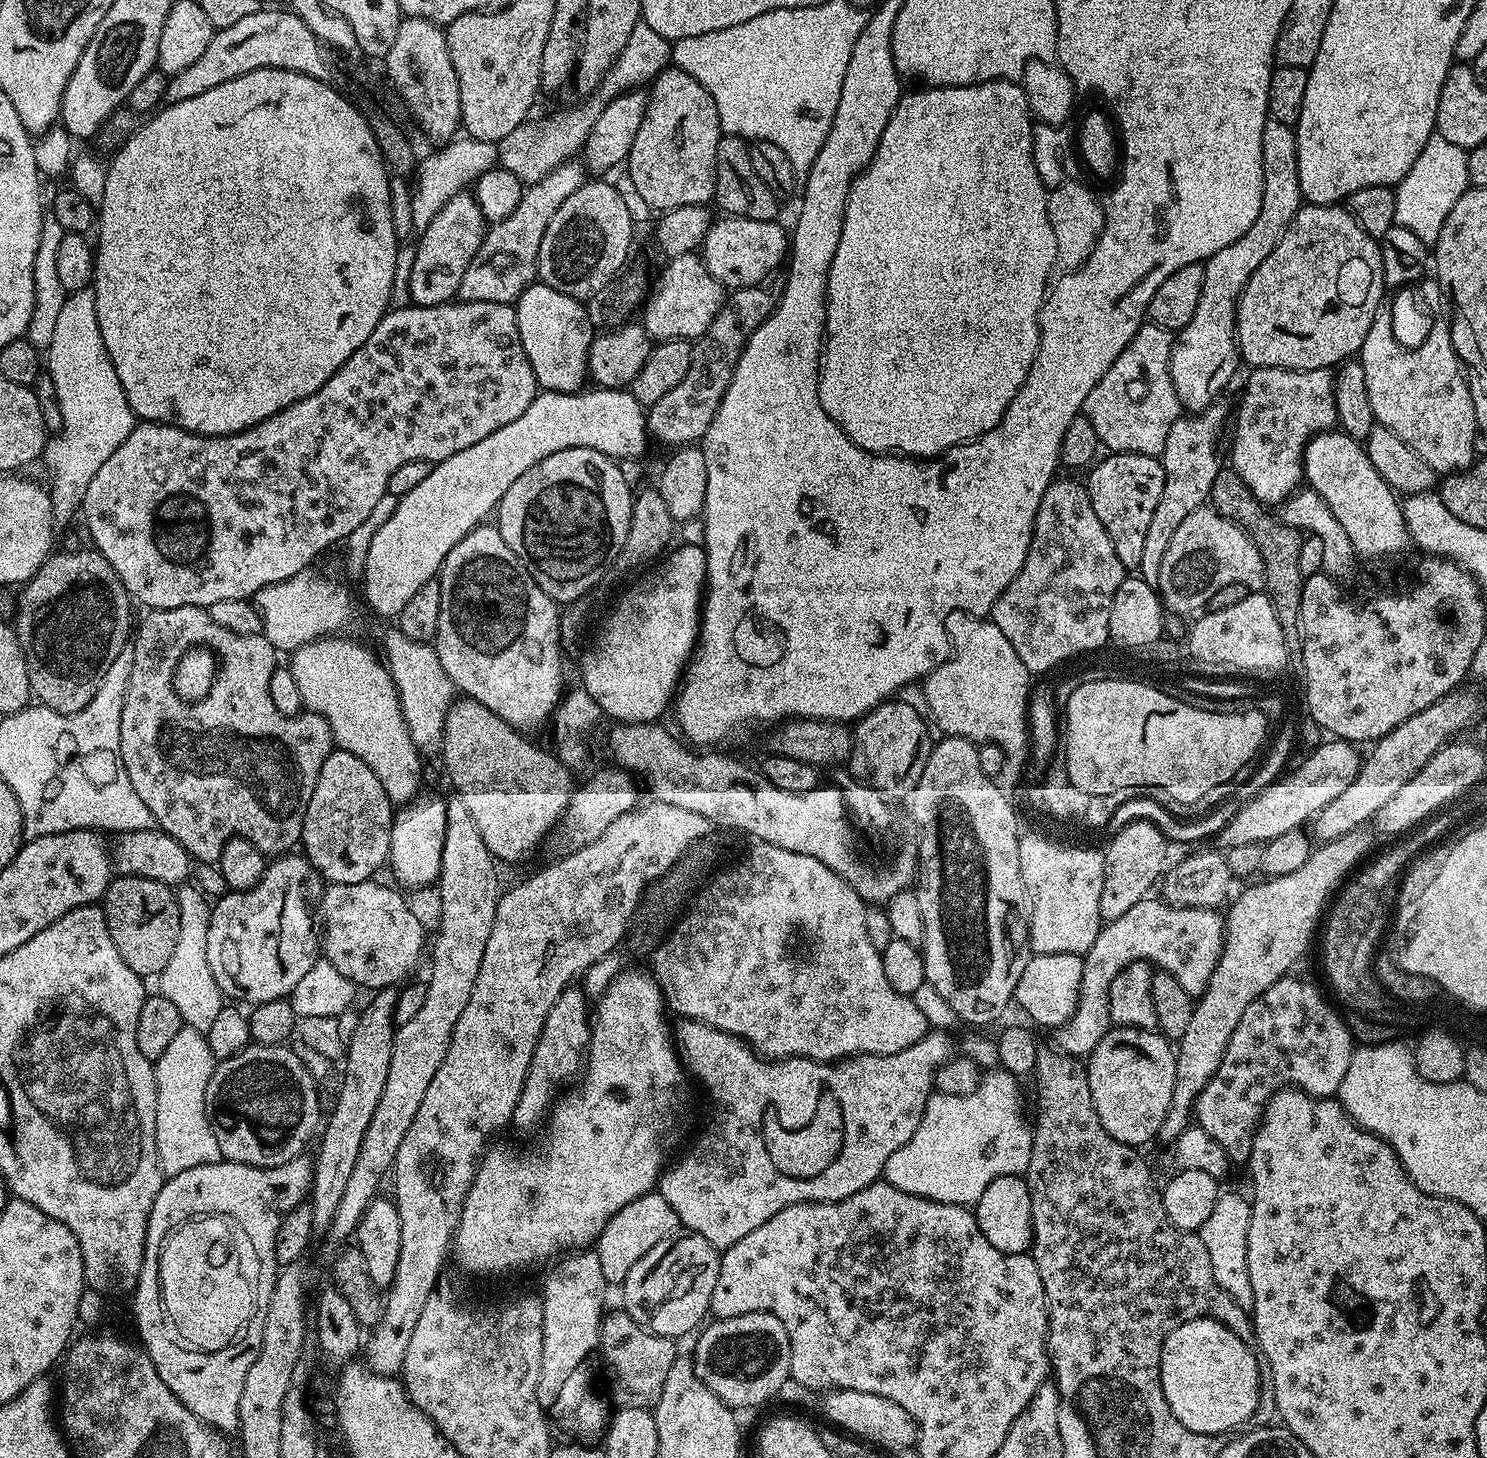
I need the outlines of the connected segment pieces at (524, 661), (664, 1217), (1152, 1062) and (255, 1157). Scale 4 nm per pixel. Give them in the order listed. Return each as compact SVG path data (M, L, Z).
M485 522L466 533L456 543L454 550L450 550L450 554L444 560L443 568L438 573L440 589L442 590L442 614L438 614L438 630L436 631L434 647L442 662L442 670L446 670L446 674L452 679L453 685L459 691L460 688L464 691L461 693L465 697L477 700L482 706L486 706L494 714L498 714L498 718L505 720L511 728L528 730L524 728L536 728L551 712L553 715L562 700L562 691L560 692L561 613L556 612L557 601L551 600L538 586L538 582L534 582L534 578L528 572L528 565L518 558L518 554L514 554L514 550L510 550L510 546L506 546L499 527L492 525L491 528L490 525L491 523Z
M659 1191L647 1192L644 1196L639 1196L634 1202L622 1206L618 1214L614 1214L606 1222L602 1230L600 1239L595 1241L594 1250L602 1262L602 1274L609 1285L623 1285L626 1274L642 1258L642 1254L650 1254L662 1238L673 1235L681 1227L676 1211L666 1202L666 1198L661 1196Z
M1116 1026L1097 1039L1094 1050L1087 1057L1086 1067L1090 1094L1094 1098L1094 1110L1098 1110L1098 1118L1106 1134L1118 1138L1118 1142L1133 1146L1141 1146L1147 1140L1155 1141L1160 1135L1160 1127L1174 1094L1176 1053L1170 1041L1156 1030Z
M249 1043L248 1047L242 1049L238 1054L234 1054L230 1058L219 1061L216 1067L212 1069L212 1077L208 1083L206 1090L206 1098L204 1099L206 1111L208 1114L208 1122L212 1126L214 1138L218 1138L218 1146L220 1147L220 1155L225 1161L233 1164L249 1164L252 1168L277 1168L286 1162L290 1162L298 1155L305 1151L304 1147L308 1144L308 1139L312 1136L312 1131L319 1129L322 1124L322 1116L320 1120L320 1096L316 1093L318 1088L317 1081L312 1079L308 1073L307 1067L303 1059L299 1055L297 1057L284 1044L258 1044Z

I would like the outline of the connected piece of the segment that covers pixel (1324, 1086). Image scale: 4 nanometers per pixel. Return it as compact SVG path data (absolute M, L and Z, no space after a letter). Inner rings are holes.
M1289 974L1281 977L1278 982L1274 982L1268 990L1260 995L1257 1000L1250 1003L1249 1009L1242 1014L1242 1018L1238 1022L1238 1030L1234 1030L1234 1034L1230 1038L1230 1042L1226 1046L1226 1054L1222 1058L1222 1062L1218 1066L1218 1070L1214 1074L1214 1078L1210 1078L1210 1082L1206 1082L1206 1086L1201 1090L1200 1097L1196 1100L1194 1109L1195 1123L1202 1129L1206 1130L1206 1134L1210 1134L1210 1138L1214 1138L1214 1142L1218 1142L1222 1146L1222 1150L1228 1155L1229 1161L1233 1165L1247 1165L1248 1158L1252 1154L1252 1138L1256 1134L1256 1129L1260 1127L1260 1117L1264 1114L1264 1108L1268 1104L1269 1098L1279 1092L1281 1088L1289 1086L1299 1088L1301 1092L1307 1092L1308 1095L1317 1098L1332 1098L1337 1095L1342 1086L1342 1078L1346 1078L1346 1070L1350 1066L1350 1058L1354 1051L1354 1041L1349 1025L1340 1021L1340 1016L1320 997L1320 992L1312 984L1307 984L1306 979L1297 978L1295 975Z

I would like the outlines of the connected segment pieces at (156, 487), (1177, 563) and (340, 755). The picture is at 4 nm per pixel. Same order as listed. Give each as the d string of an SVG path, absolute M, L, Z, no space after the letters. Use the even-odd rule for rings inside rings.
M449 302L439 304L438 306L396 306L384 313L383 318L378 322L378 326L374 326L374 330L370 334L370 338L366 338L366 342L346 361L342 367L336 371L333 376L314 394L310 394L306 398L302 398L298 402L294 402L288 408L284 408L278 414L272 416L268 420L263 420L261 424L254 425L253 428L248 428L244 432L235 432L232 436L198 436L195 432L187 432L185 428L173 428L170 424L157 424L155 422L140 422L132 429L132 433L126 438L126 442L122 442L122 446L118 446L118 450L114 450L114 454L110 454L110 458L106 458L106 462L102 462L102 466L98 469L98 474L90 481L90 486L86 489L84 503L82 507L82 520L88 523L88 532L92 535L95 551L100 552L110 562L110 566L118 574L118 578L124 584L129 597L141 600L148 610L157 608L172 608L178 606L196 606L207 609L208 605L214 602L222 602L226 598L234 598L235 600L248 600L252 598L256 592L262 590L268 584L282 582L284 579L290 578L294 574L298 574L304 568L309 567L313 563L319 552L327 550L331 544L347 541L348 535L354 530L358 530L358 526L362 526L362 522L366 522L366 518L370 518L370 510L374 510L374 506L378 506L378 502L387 493L388 483L390 482L390 474L394 474L394 470L398 470L398 466L402 466L405 462L418 462L419 460L430 460L439 462L450 458L454 454L458 454L458 450L466 450L466 446L474 446L474 442L482 442L482 438L486 438L490 434L494 434L494 430L502 430L502 426L506 426L510 422L514 422L514 418L518 418L518 414L522 414L526 410L526 406L530 406L530 402L536 397L538 385L536 383L536 375L530 366L530 362L526 358L526 350L522 346L522 338L518 334L518 322L516 321L516 309L512 304L495 304L494 302Z
M1211 506L1194 510L1194 514L1178 526L1174 538L1170 538L1170 546L1166 546L1166 558L1162 558L1158 591L1164 607L1172 614L1199 613L1231 584L1241 584L1244 590L1263 589L1262 558L1252 539L1233 520L1222 518Z
M332 750L332 753L324 756L314 794L304 815L303 855L315 871L317 868L325 876L325 881L333 884L357 884L363 880L371 880L383 864L385 867L388 860L393 815L394 803L387 796L374 770L370 770L370 766L366 766L366 762L362 762L362 758L354 754Z

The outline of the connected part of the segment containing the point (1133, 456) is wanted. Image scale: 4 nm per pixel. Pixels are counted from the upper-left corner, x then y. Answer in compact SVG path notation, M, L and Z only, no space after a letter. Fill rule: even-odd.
M1117 452L1108 454L1087 473L1086 487L1090 494L1090 502L1094 506L1094 514L1106 526L1106 534L1110 534L1110 542L1114 542L1114 554L1118 554L1118 562L1122 562L1125 570L1139 569L1142 562L1142 549L1146 539L1146 530L1158 506L1158 498L1162 498L1164 485L1164 465L1157 457L1143 456L1137 452Z

